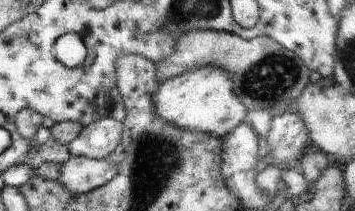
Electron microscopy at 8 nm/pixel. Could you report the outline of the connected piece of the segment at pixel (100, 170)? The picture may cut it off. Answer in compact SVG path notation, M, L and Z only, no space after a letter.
M70 156L70 159L62 164L58 183L64 185L64 189L68 189L71 194L80 195L92 192L93 189L101 188L104 184L108 184L113 177L121 172L121 165L114 165L108 159L98 160L84 156Z

